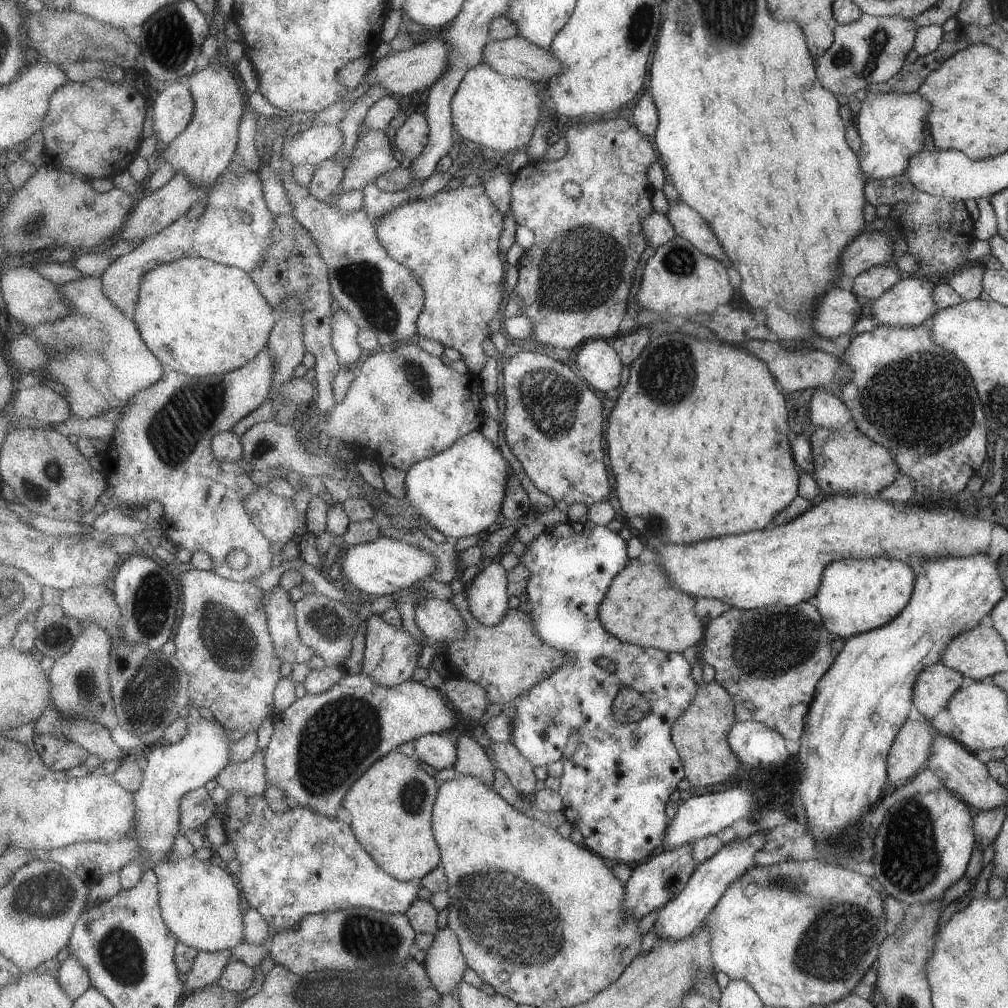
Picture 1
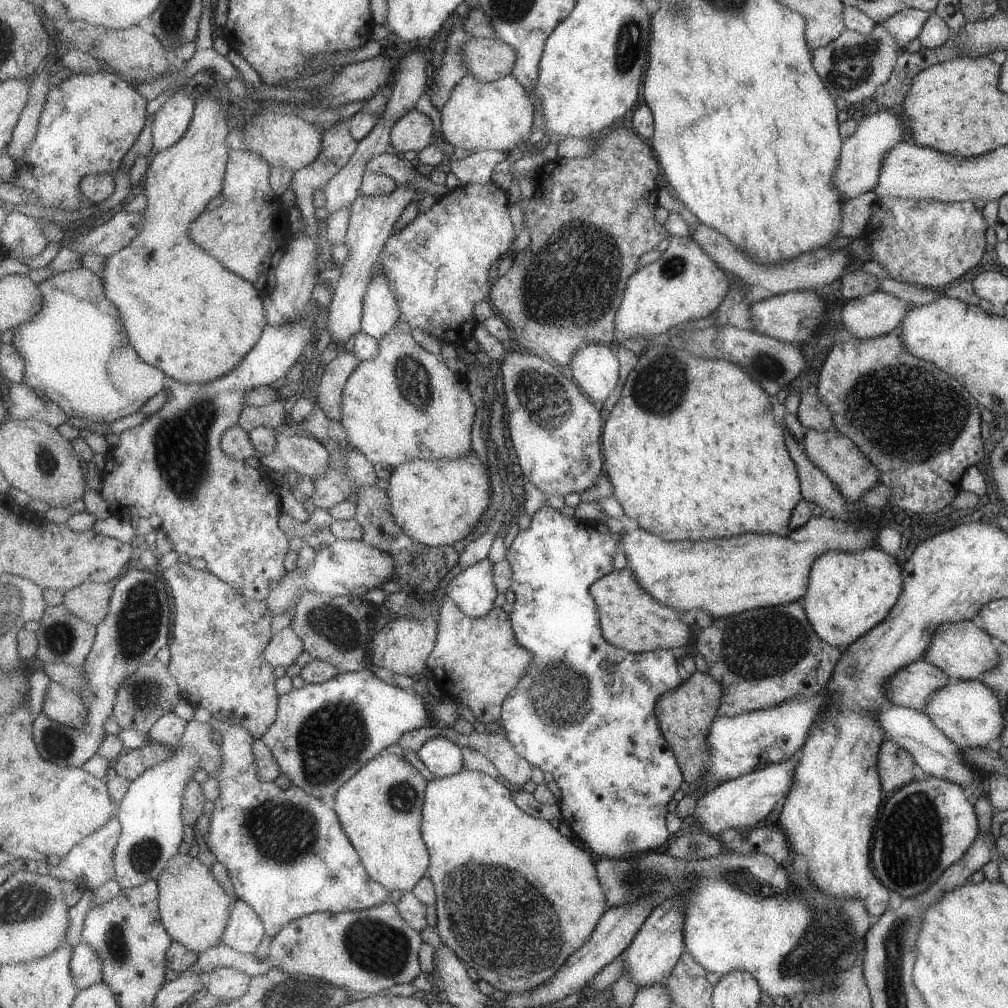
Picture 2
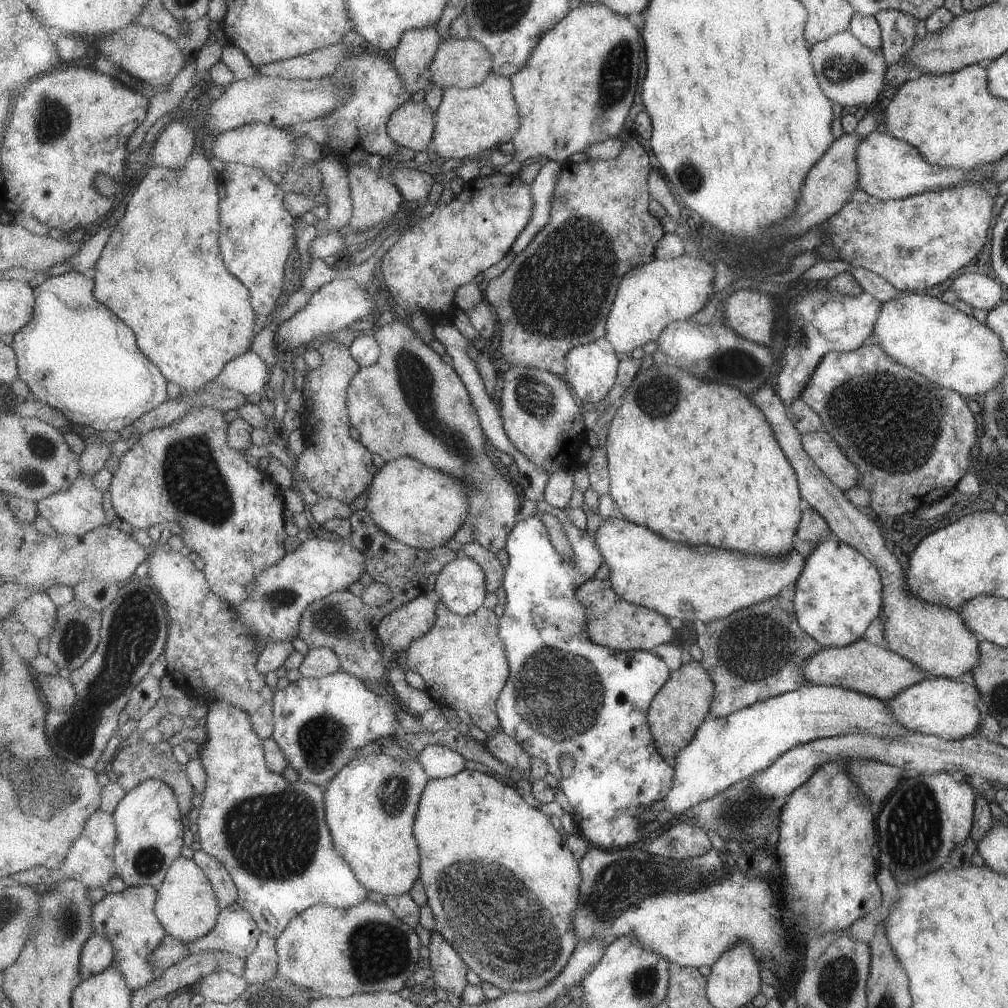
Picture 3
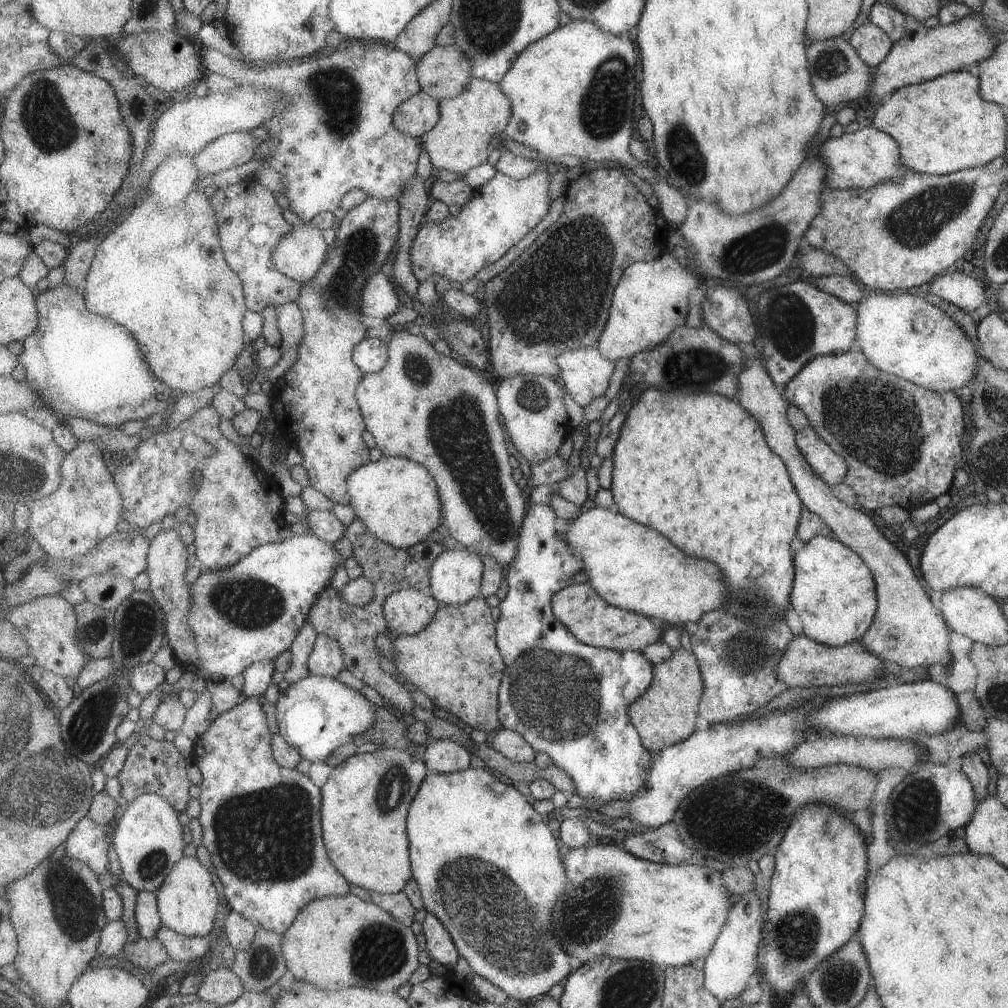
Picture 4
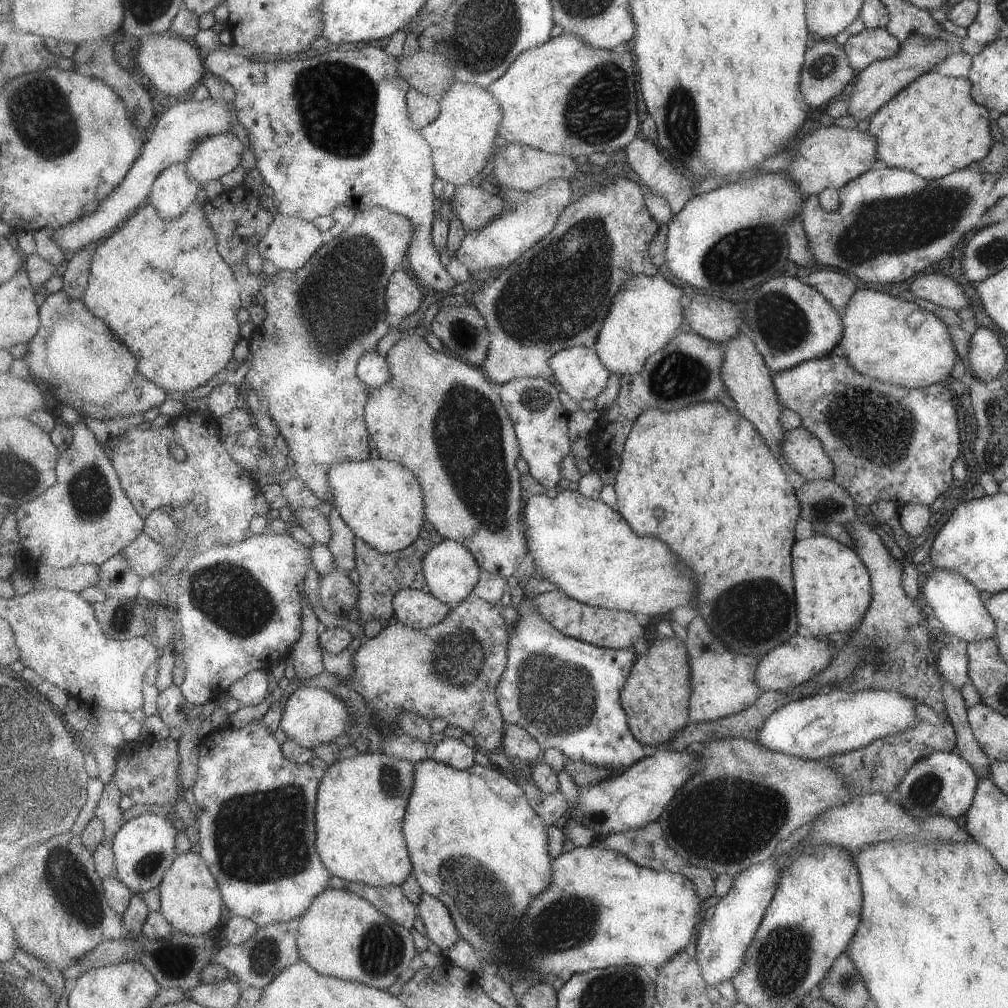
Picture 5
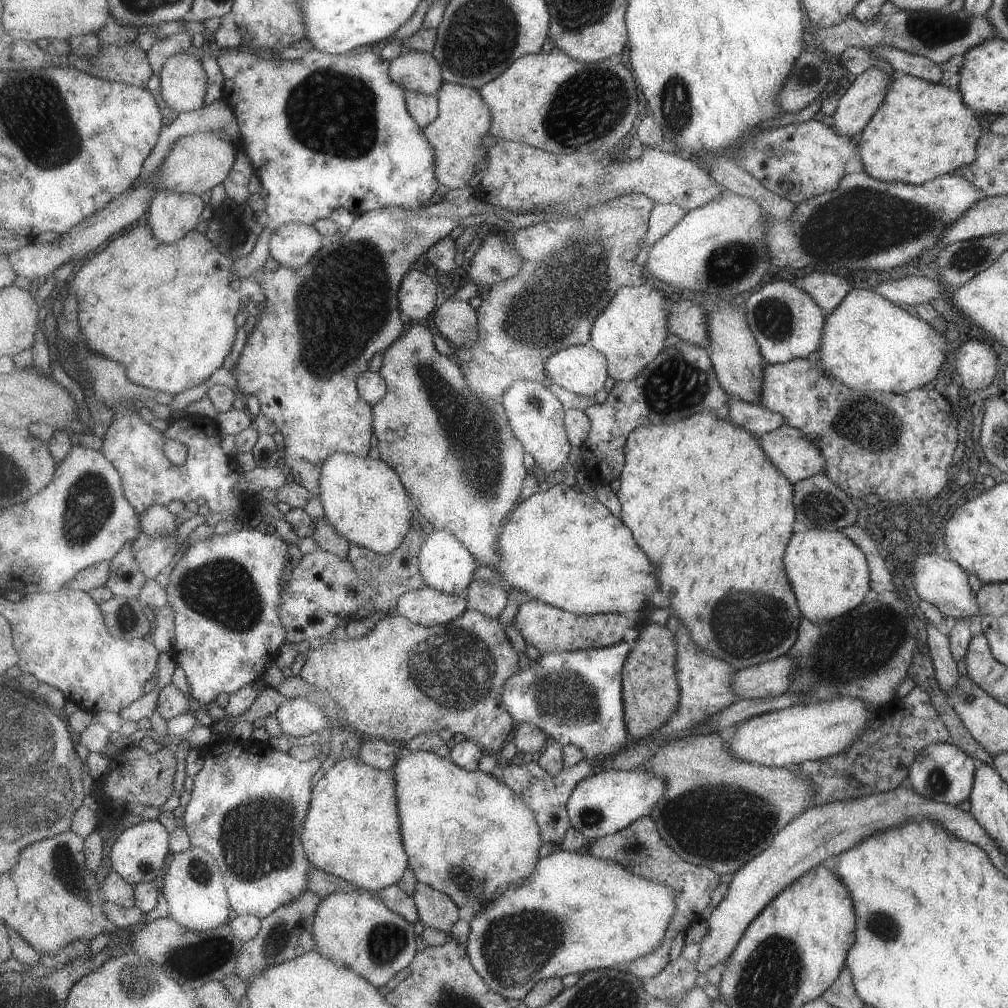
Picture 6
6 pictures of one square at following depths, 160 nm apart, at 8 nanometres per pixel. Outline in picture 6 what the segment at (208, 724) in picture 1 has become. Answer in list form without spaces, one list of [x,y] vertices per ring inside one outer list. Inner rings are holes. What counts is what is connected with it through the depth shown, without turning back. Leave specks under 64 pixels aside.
[[[158,819],[141,821],[126,828],[115,840],[110,852],[111,869],[117,871],[129,884],[150,883],[163,877],[165,860],[169,856],[169,830]]]

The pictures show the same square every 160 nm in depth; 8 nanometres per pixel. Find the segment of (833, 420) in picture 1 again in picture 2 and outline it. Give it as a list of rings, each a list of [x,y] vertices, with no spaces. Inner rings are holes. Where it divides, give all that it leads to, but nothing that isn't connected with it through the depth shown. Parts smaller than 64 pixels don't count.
[[[805,392],[800,395],[797,409],[799,422],[805,430],[813,429],[822,433],[833,428],[832,414],[827,405],[813,392]]]

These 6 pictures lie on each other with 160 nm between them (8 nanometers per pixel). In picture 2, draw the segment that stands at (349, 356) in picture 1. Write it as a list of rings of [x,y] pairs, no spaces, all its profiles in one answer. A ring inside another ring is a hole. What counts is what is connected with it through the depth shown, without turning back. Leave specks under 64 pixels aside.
[[[413,183],[399,184],[395,192],[385,196],[359,196],[352,204],[352,215],[346,236],[350,248],[350,257],[344,267],[339,268],[339,282],[333,292],[326,317],[329,334],[339,347],[351,336],[362,330],[364,296],[372,275],[372,270],[380,260],[387,241],[393,235],[395,224],[405,212],[407,204],[420,196],[418,188]]]

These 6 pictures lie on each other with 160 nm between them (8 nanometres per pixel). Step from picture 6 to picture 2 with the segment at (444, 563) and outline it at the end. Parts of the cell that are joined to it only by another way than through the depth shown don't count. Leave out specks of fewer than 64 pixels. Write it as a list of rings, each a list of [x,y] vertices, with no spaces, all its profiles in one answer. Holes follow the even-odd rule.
[[[484,558],[463,571],[449,586],[445,595],[474,619],[486,617],[495,606],[499,591],[494,577],[494,562]]]

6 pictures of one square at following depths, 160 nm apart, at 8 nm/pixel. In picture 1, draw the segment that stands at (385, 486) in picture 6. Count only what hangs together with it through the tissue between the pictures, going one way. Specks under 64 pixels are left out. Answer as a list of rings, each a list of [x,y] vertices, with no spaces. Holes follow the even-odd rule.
[[[483,429],[475,430],[471,434],[461,438],[457,444],[441,452],[434,458],[417,462],[405,472],[403,487],[405,489],[404,498],[411,502],[421,518],[427,524],[433,526],[437,532],[443,534],[447,540],[458,540],[459,538],[480,536],[483,538],[487,528],[497,523],[497,518],[502,514],[503,498],[505,498],[505,488],[507,488],[507,458],[498,446],[485,438]]]

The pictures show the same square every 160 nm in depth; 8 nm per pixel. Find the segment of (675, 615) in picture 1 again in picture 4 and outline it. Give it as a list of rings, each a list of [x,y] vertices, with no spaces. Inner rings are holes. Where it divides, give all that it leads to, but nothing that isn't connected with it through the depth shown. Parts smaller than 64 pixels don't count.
[[[587,582],[559,590],[553,596],[552,604],[554,617],[585,645],[617,651],[640,651],[649,644],[662,642],[661,628],[655,626],[653,620],[643,614],[611,606]]]

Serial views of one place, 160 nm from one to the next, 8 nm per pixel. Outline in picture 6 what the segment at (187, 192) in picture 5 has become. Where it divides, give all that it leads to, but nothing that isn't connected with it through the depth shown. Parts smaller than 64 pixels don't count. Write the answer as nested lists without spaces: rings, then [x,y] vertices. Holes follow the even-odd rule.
[[[163,189],[148,208],[147,222],[158,241],[176,243],[195,230],[206,205],[198,194]]]

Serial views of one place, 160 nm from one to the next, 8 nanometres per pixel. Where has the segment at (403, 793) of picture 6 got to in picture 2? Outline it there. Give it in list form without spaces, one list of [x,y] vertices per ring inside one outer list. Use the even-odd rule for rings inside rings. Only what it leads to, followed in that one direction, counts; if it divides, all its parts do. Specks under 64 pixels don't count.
[[[463,769],[448,777],[437,777],[428,782],[421,828],[431,855],[428,875],[436,886],[435,908],[438,918],[436,929],[442,944],[453,949],[468,967],[473,967],[480,977],[496,990],[522,995],[552,981],[561,972],[561,968],[565,966],[569,957],[572,957],[583,945],[588,943],[601,917],[610,907],[610,902],[598,877],[596,856],[593,853],[590,854],[589,851],[582,850],[579,846],[575,846],[569,839],[568,831],[565,828],[555,828],[548,820],[538,819],[536,816],[531,816],[524,810],[520,810],[519,806],[513,802],[513,790],[514,788],[507,782],[499,782],[497,777],[492,777],[481,771]]]

